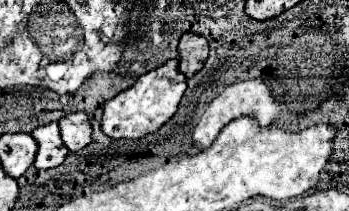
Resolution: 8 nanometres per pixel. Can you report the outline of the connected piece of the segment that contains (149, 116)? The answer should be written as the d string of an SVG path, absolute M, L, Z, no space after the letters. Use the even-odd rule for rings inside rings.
M178 60L164 62L162 66L140 76L134 86L106 100L102 114L102 132L110 138L134 138L134 140L150 132L156 132L164 122L172 118L184 90L186 90L186 76L178 72Z

